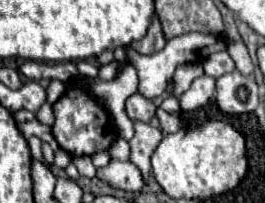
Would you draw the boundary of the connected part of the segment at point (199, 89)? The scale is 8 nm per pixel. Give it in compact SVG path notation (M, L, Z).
M209 75L197 77L191 83L191 87L179 95L181 111L195 111L203 107L213 97L213 93L215 93L215 79Z

